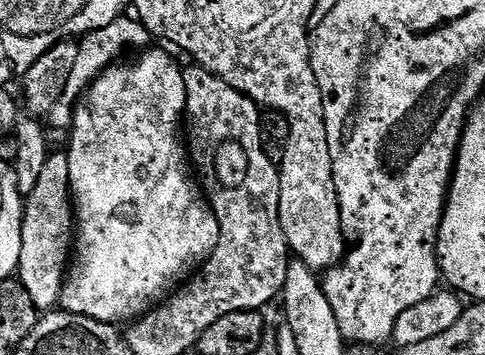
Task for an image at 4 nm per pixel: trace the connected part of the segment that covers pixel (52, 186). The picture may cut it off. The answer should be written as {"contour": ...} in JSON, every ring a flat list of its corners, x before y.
{"contour":[[49,154,34,189,26,196,22,221,22,257,18,281,30,293,37,312,47,313,59,304,66,268,74,251,74,204,67,154]]}

